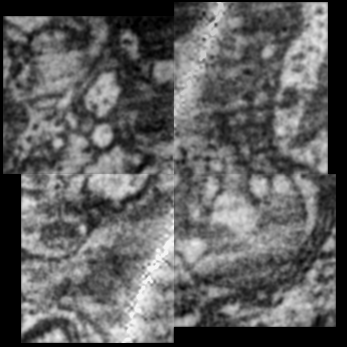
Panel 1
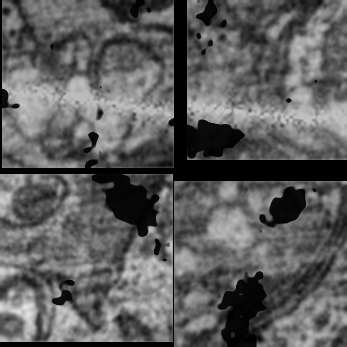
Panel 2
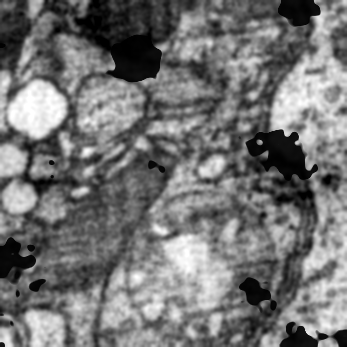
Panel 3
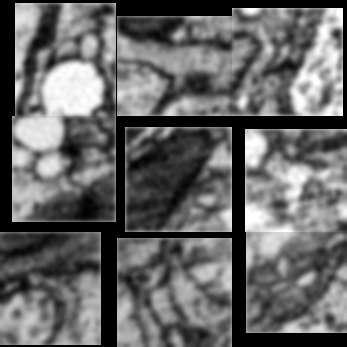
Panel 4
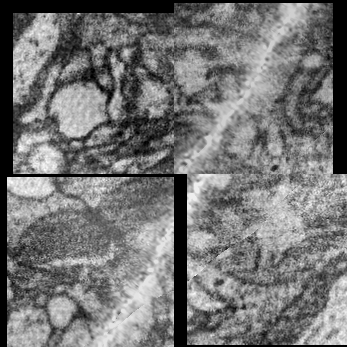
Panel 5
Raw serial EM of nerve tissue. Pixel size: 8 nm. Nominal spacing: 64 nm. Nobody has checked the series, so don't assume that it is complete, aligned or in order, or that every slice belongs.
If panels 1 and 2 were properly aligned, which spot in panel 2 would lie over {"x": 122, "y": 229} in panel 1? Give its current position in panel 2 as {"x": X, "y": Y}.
{"x": 89, "y": 198}

